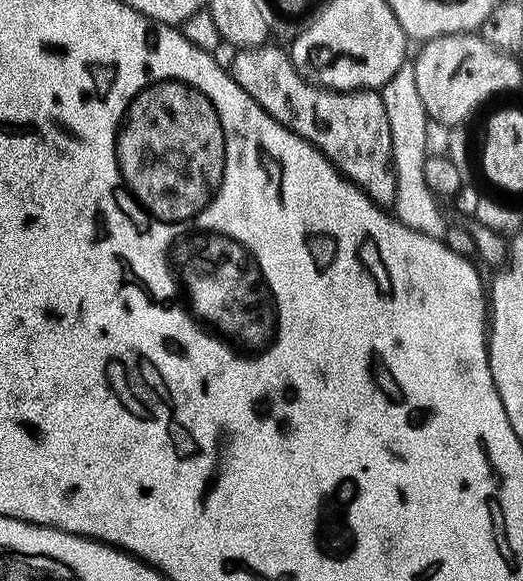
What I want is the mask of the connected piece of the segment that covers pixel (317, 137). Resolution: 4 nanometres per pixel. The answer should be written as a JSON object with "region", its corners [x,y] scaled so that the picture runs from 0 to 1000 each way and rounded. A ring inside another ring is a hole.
{"region":[[[514,72],[497,77],[495,83],[463,83],[457,84],[440,108],[440,122],[446,134],[455,141],[455,148],[463,148],[463,155],[470,162],[478,162],[478,169],[486,169],[486,176],[493,176],[493,182],[501,182],[501,189],[516,194],[532,212],[547,217],[562,231],[570,231],[577,239],[593,243],[608,260],[623,270],[639,287],[650,294],[667,313],[683,317],[696,332],[709,341],[715,349],[728,355],[750,355],[757,349],[757,296],[750,291],[750,239],[746,238],[746,203],[738,203],[738,182],[730,182],[730,169],[725,157],[719,155],[644,155],[639,151],[618,150],[579,131],[572,117],[562,114],[556,95],[549,88],[543,90],[535,83],[526,83],[526,74]]]}

